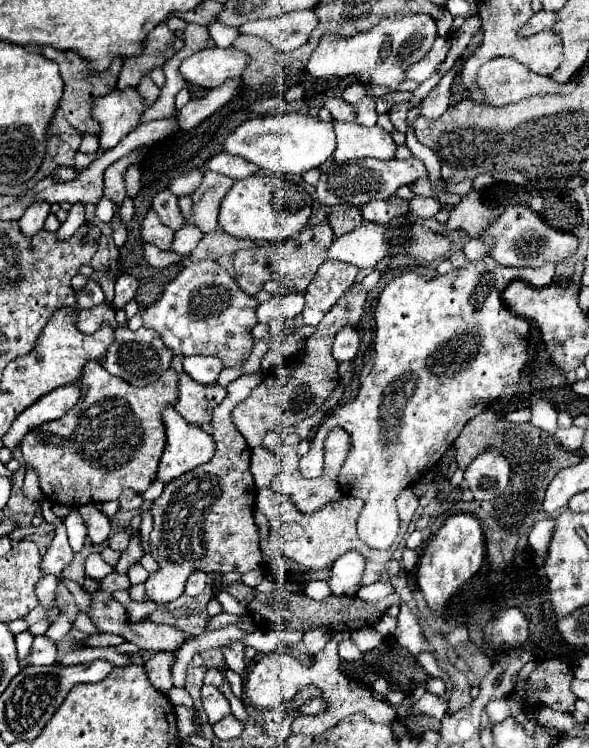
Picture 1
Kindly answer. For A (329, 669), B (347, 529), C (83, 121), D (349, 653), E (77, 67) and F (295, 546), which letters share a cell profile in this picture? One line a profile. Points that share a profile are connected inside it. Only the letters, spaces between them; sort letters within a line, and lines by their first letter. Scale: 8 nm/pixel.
A
B F
C E
D

